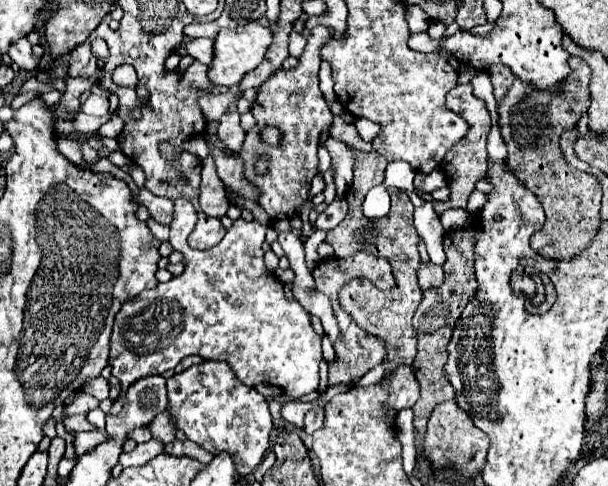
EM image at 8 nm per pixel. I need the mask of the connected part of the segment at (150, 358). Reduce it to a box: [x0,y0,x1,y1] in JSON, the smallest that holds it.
[109,198,323,398]

